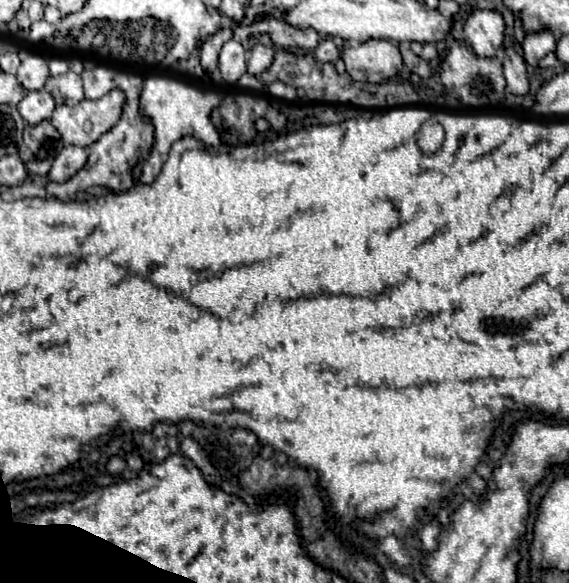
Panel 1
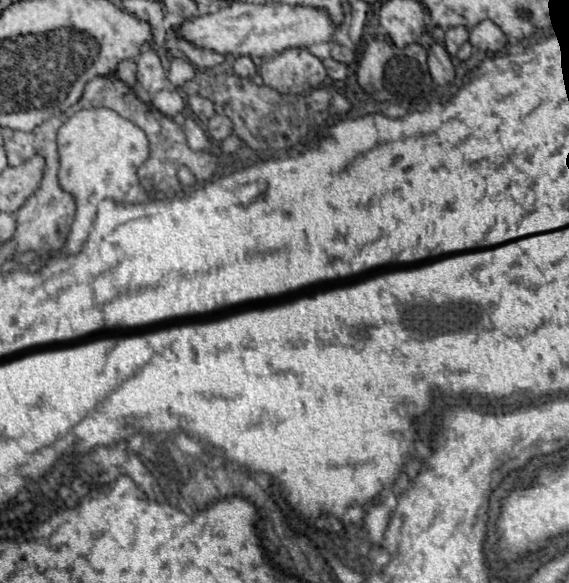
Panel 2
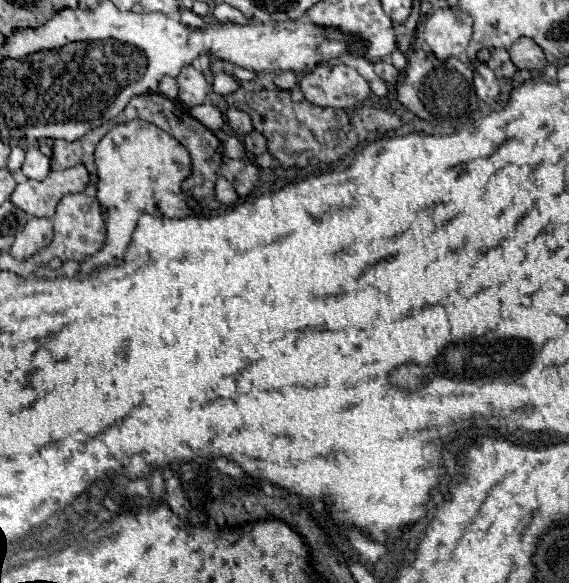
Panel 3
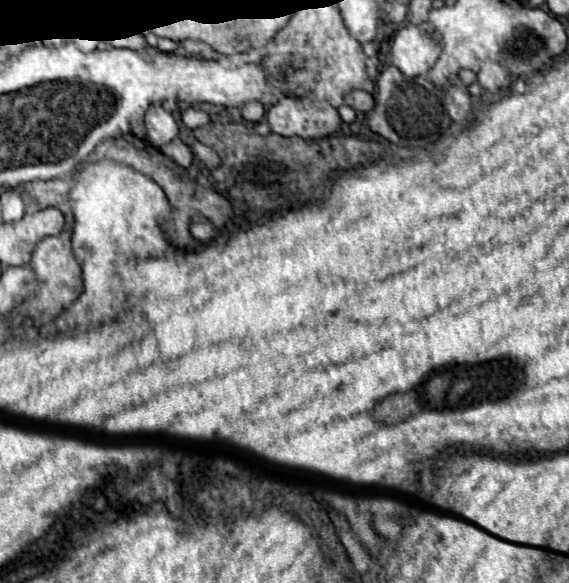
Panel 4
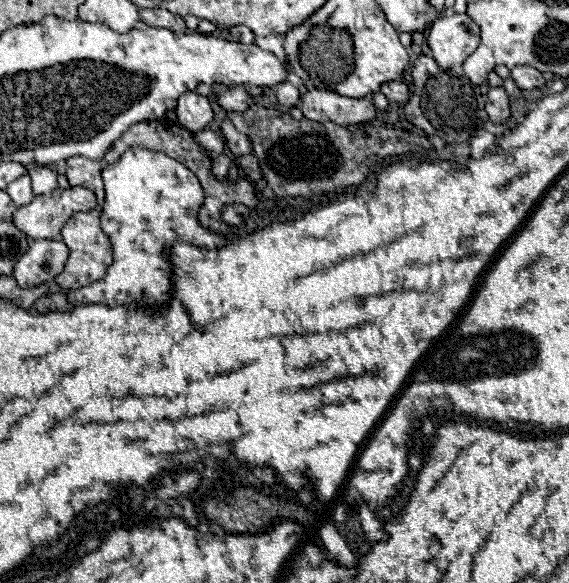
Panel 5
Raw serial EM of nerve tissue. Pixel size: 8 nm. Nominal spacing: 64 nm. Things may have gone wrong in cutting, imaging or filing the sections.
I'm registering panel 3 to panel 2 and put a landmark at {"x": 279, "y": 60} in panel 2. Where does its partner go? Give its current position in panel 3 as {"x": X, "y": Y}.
{"x": 321, "y": 75}

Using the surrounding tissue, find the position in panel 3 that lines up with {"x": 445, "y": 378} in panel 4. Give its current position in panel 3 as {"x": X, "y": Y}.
{"x": 463, "y": 351}

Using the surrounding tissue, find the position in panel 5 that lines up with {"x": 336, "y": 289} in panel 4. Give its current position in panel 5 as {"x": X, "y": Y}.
{"x": 371, "y": 274}

